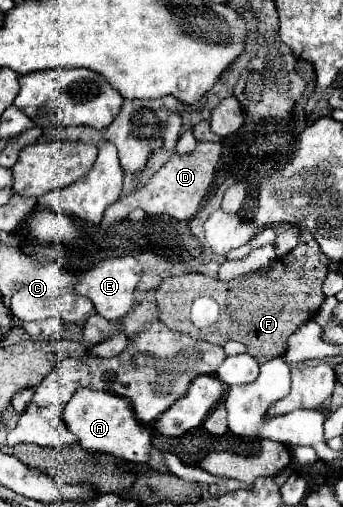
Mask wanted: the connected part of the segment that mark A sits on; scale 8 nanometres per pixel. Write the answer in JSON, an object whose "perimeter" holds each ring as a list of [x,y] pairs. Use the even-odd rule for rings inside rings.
{"perimeter":[[[79,388],[65,408],[65,422],[79,438],[81,448],[109,452],[129,462],[147,462],[151,450],[151,432],[135,418],[127,400],[91,388]]]}

